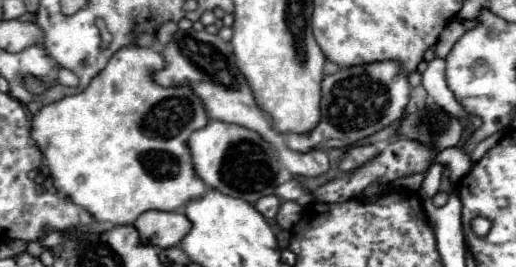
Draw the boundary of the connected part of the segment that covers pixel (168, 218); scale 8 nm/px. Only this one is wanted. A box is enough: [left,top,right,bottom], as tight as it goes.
[134,211,192,249]

